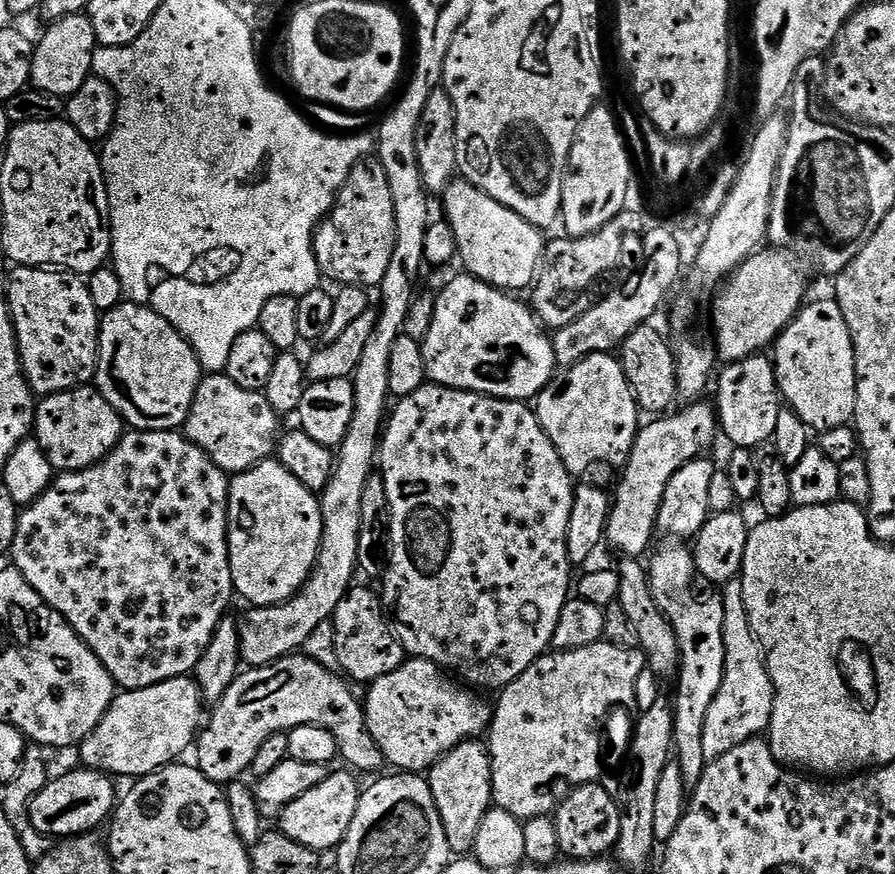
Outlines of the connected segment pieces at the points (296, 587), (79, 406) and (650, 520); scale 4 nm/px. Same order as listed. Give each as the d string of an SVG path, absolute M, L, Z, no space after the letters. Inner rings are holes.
M269 458L260 464L255 464L253 468L248 468L244 472L237 472L231 477L228 485L228 561L230 562L230 574L232 575L232 586L237 597L249 600L249 605L257 608L270 608L273 604L283 604L290 600L307 582L312 575L312 569L316 566L316 556L320 553L320 539L322 538L322 510L317 493L311 492L300 479L290 470L281 466L279 459Z
M92 386L43 397L36 406L34 439L53 469L60 474L81 472L83 468L97 464L115 448L125 431L126 425L114 406L110 406L110 402L106 402L106 398Z
M692 402L684 406L681 412L673 411L671 414L661 415L659 418L649 419L652 421L649 424L647 421L636 433L636 442L632 447L632 453L628 455L628 461L622 466L621 472L624 473L620 476L620 486L616 496L614 492L614 501L611 511L608 513L606 531L607 543L610 542L618 551L625 552L622 553L625 557L643 557L643 552L647 550L648 543L652 540L652 531L654 533L657 531L662 498L670 478L674 478L674 474L678 474L678 470L682 470L682 466L686 466L686 462L701 459L707 453L704 451L711 446L712 439L718 436L718 416L713 405L700 403L704 402Z

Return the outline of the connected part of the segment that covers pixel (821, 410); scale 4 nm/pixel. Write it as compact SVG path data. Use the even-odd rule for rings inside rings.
M828 298L828 300L816 300L812 305L805 305L796 315L795 319L788 325L783 333L781 333L778 340L774 344L774 363L776 365L776 385L780 388L780 394L783 403L795 412L798 418L802 418L802 422L807 424L809 429L815 430L817 433L823 434L828 431L833 431L836 428L843 428L856 415L856 351L852 345L852 335L846 326L846 320L842 314L839 306L837 306L835 299Z

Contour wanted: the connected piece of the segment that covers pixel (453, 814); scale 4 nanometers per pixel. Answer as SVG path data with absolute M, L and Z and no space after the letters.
M476 738L464 741L427 769L426 779L432 791L434 806L438 806L442 830L446 830L446 842L450 850L457 857L467 857L475 849L482 818L486 818L489 808L494 804L492 758L488 755L487 747Z

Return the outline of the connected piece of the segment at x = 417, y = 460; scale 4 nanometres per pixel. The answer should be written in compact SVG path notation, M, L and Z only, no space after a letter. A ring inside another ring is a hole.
M426 382L414 390L414 394L399 397L395 404L387 417L378 453L378 468L386 482L388 508L392 511L390 559L382 581L382 603L387 615L397 625L400 623L406 631L412 632L412 636L400 636L400 645L409 657L439 664L473 689L502 690L552 648L558 614L562 614L562 606L566 606L570 598L568 587L574 584L574 564L567 556L567 530L570 525L574 477L566 470L562 458L558 458L554 442L550 442L535 411L527 403L499 400L497 396L485 396L483 392L463 392L457 388L443 388L441 384Z

